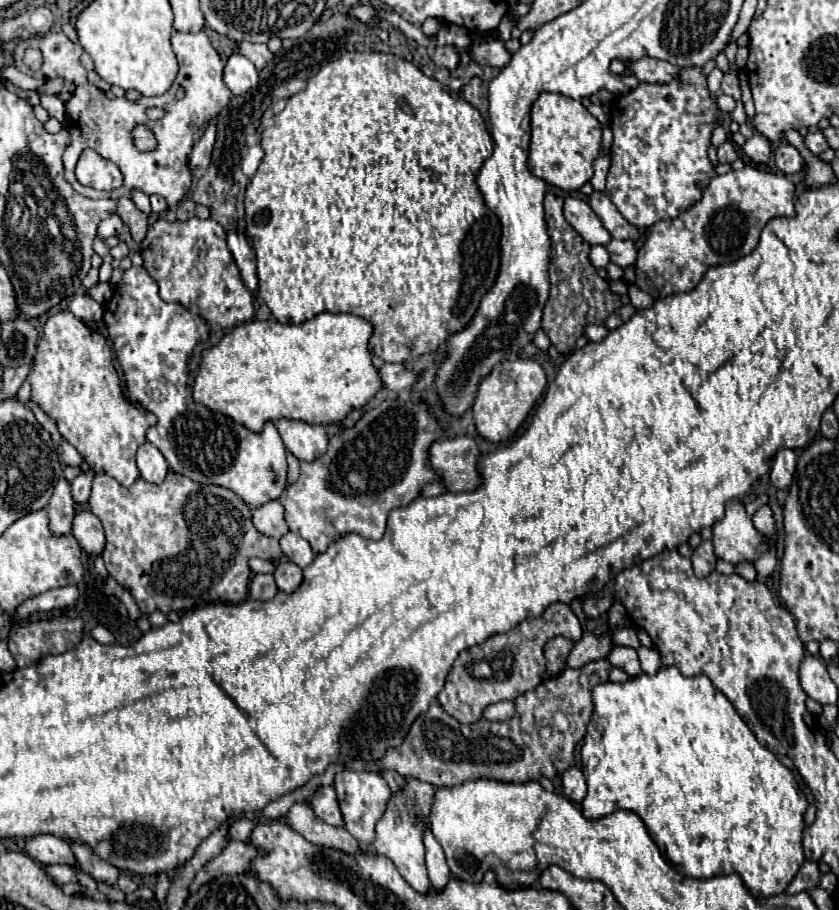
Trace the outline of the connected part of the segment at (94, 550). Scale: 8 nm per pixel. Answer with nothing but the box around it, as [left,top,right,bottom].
[73,511,105,559]

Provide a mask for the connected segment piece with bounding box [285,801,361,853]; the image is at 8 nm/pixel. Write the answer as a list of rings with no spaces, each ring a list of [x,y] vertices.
[[[297,801],[287,811],[285,821],[297,833],[301,833],[307,841],[311,841],[315,845],[333,847],[333,849],[339,849],[345,853],[355,853],[361,849],[359,841],[353,839],[345,827],[333,827],[333,825],[327,825],[325,821],[319,821],[319,817],[315,817],[315,813],[307,801]]]

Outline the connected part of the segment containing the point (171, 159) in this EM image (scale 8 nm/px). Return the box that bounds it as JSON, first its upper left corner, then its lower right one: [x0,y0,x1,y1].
[13,31,231,211]

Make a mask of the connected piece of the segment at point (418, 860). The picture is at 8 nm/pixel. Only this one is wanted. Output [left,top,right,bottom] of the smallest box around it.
[373,777,435,893]

